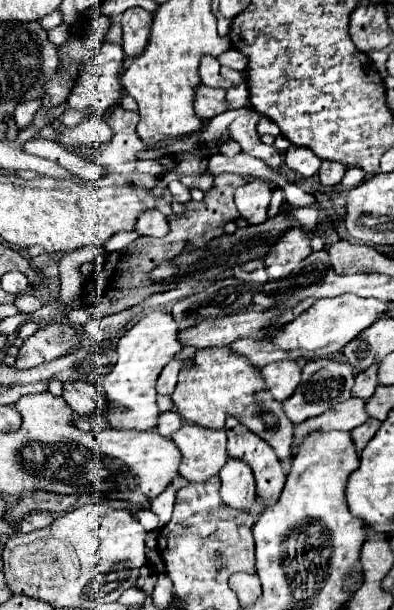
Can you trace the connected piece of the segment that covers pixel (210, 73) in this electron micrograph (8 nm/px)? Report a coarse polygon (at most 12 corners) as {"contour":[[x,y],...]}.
{"contour":[[201,57],[199,75],[207,87],[231,87],[219,75],[219,61]]}

